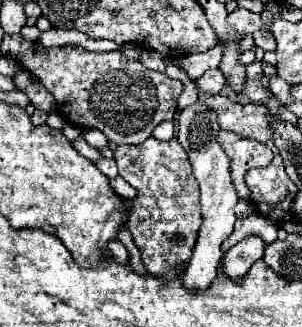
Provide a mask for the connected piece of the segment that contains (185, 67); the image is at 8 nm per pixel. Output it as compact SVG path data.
M216 44L214 48L202 52L202 54L186 54L178 60L178 68L182 72L186 72L186 76L190 80L198 80L206 70L218 68L220 58L222 58L222 50L224 50L224 44Z

